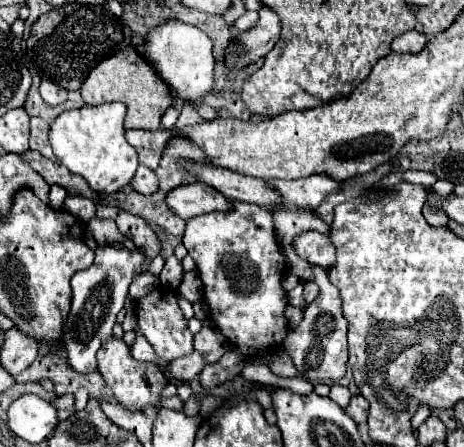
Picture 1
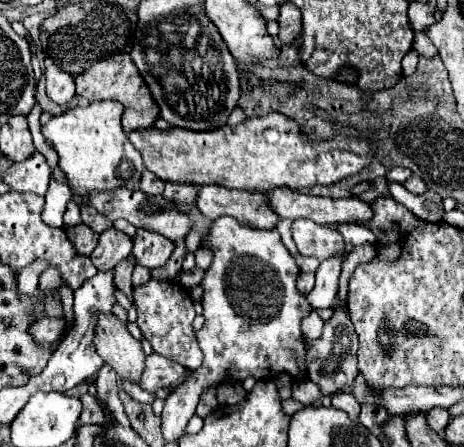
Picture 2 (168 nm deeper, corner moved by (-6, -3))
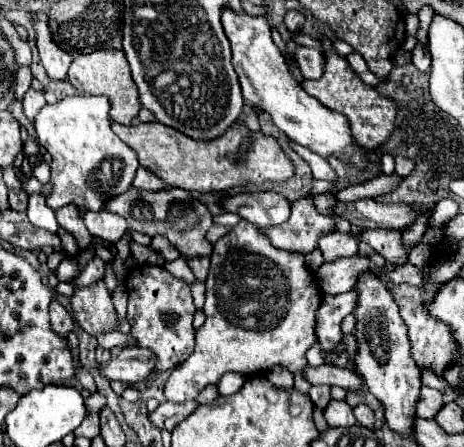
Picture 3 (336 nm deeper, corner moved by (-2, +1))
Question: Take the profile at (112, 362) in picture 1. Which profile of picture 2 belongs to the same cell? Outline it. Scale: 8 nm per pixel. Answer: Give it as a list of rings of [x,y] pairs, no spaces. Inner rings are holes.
[[[99,316],[95,326],[97,354],[109,362],[119,378],[139,382],[145,366],[145,352],[141,342],[135,340],[127,326],[115,316]]]

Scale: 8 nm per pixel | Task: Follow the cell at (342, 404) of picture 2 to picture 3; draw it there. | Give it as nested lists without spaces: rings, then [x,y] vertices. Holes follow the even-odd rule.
[[[331,400],[329,406],[325,408],[325,420],[329,426],[351,426],[355,424],[353,408],[347,402]]]

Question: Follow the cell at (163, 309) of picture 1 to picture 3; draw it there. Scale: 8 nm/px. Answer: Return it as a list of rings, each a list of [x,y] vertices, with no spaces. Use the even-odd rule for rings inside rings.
[[[135,266],[127,274],[127,320],[131,324],[131,334],[137,338],[139,346],[149,348],[157,356],[155,372],[171,370],[183,364],[195,348],[195,330],[193,330],[193,314],[195,304],[191,298],[189,284],[171,276],[161,266]]]

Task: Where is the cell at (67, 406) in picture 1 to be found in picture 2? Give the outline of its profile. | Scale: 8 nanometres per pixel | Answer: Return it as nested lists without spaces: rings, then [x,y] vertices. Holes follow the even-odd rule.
[[[91,394],[81,396],[81,402],[83,402],[83,412],[81,412],[79,424],[103,424],[105,422],[105,414],[99,402]]]

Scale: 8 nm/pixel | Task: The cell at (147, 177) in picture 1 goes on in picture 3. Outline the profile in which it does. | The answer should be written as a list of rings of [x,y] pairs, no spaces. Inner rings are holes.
[[[139,168],[137,170],[137,176],[135,176],[135,180],[133,180],[133,186],[135,188],[145,188],[145,190],[161,190],[165,184],[151,172],[151,170],[147,170],[147,168]]]

